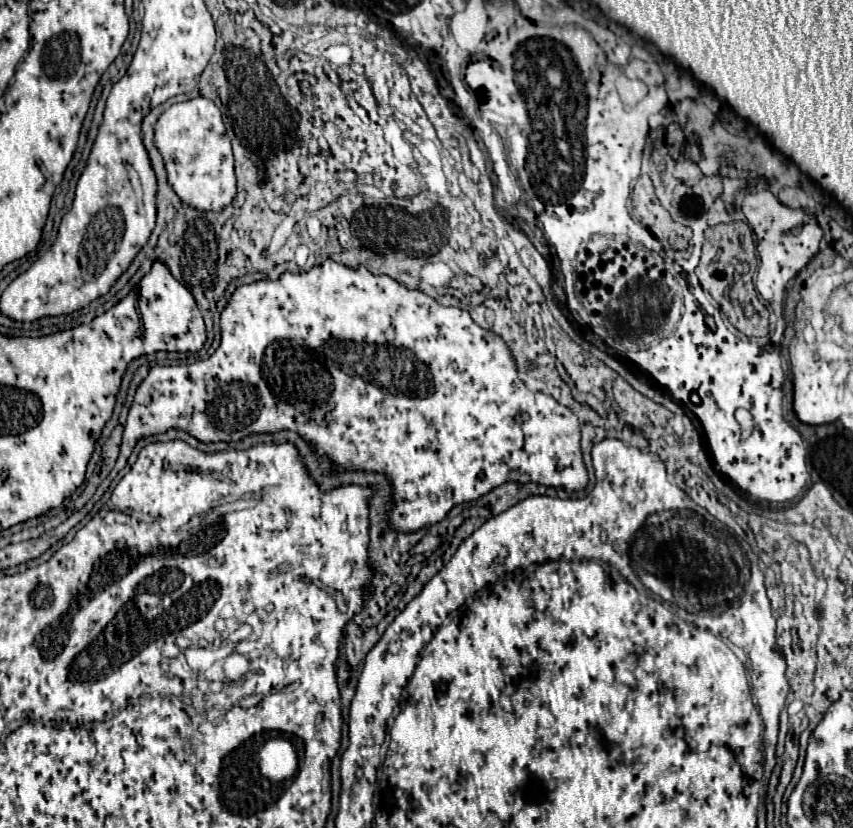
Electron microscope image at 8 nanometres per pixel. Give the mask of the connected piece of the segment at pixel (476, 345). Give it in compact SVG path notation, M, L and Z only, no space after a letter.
M327 259L323 265L313 267L307 273L297 273L297 275L285 273L285 275L281 275L279 281L257 281L257 283L239 287L233 293L225 311L221 313L221 345L207 361L199 361L193 365L151 367L149 375L141 381L141 385L135 391L133 405L129 409L125 431L123 431L117 465L115 465L111 477L107 477L101 483L99 491L105 493L111 479L125 467L127 457L129 457L129 453L135 447L139 437L165 433L169 427L185 429L187 433L191 433L193 437L197 437L203 443L239 441L245 435L251 435L257 431L259 433L261 431L263 433L275 433L281 429L297 431L303 439L315 443L319 455L329 455L329 459L337 465L337 469L365 469L365 471L387 473L393 479L395 505L409 505L405 515L399 515L399 517L403 517L403 519L399 519L401 523L395 523L395 525L411 525L411 529L421 529L421 527L439 523L449 513L449 509L453 505L473 501L473 499L489 493L491 489L495 489L507 481L515 481L515 483L535 481L535 483L541 483L547 487L563 487L567 491L579 491L579 489L587 487L587 469L585 469L581 447L579 447L581 433L579 433L577 417L571 413L571 409L557 403L551 395L533 393L525 387L525 383L519 379L513 353L499 335L495 335L489 329L479 327L471 319L469 311L465 311L465 309L445 307L421 291L411 291L411 289L399 285L397 281L393 281L387 275L373 275L365 267L359 267L359 271L353 271L353 269L349 269L341 263L335 263L331 259Z

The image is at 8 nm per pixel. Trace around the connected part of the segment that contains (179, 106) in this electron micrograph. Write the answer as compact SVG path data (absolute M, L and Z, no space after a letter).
M205 97L175 103L155 123L155 147L159 149L167 181L177 197L199 211L221 211L235 197L235 171L231 139L225 133L219 107Z

